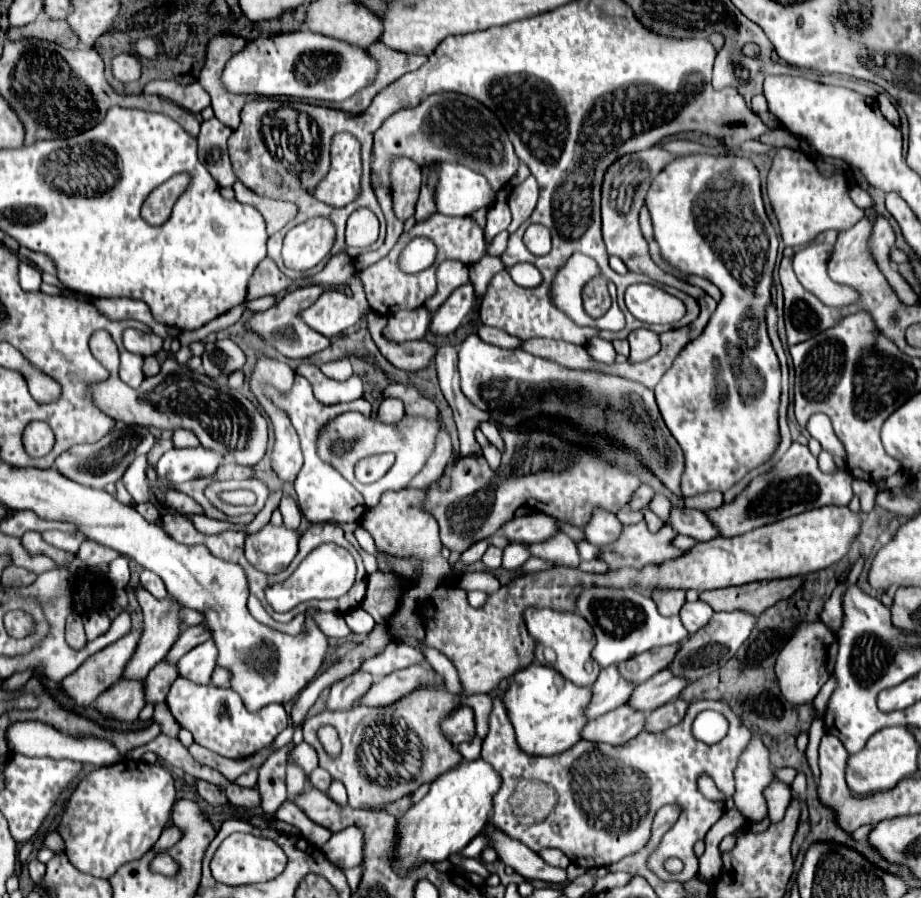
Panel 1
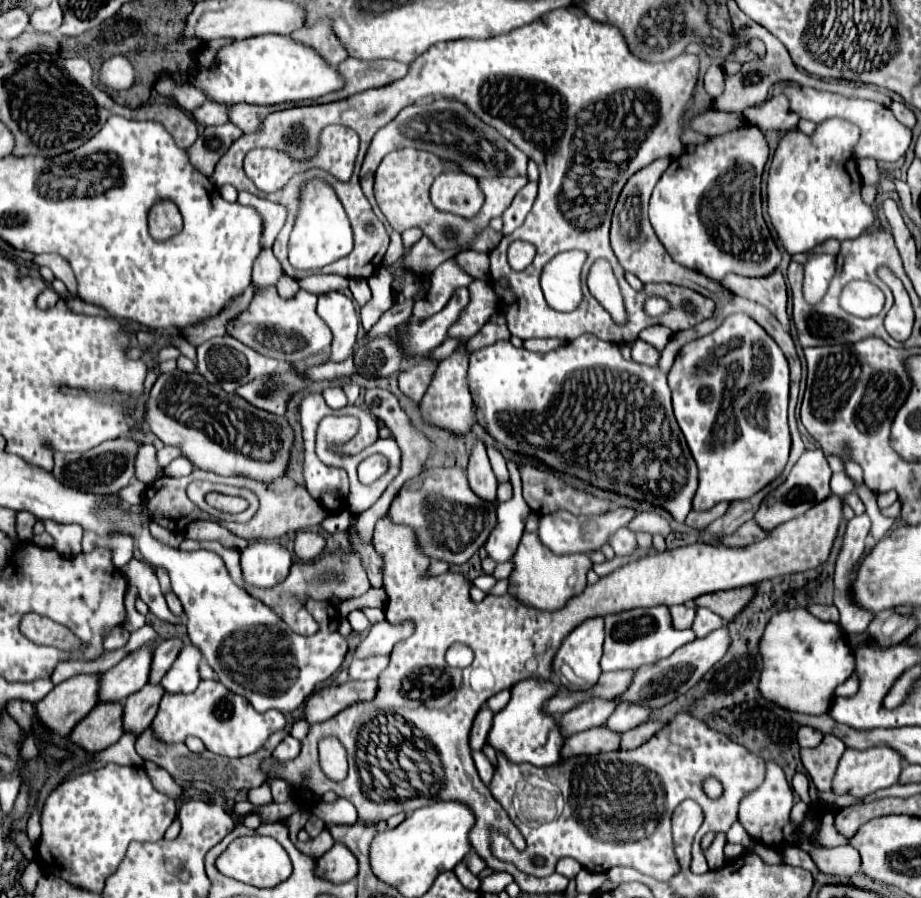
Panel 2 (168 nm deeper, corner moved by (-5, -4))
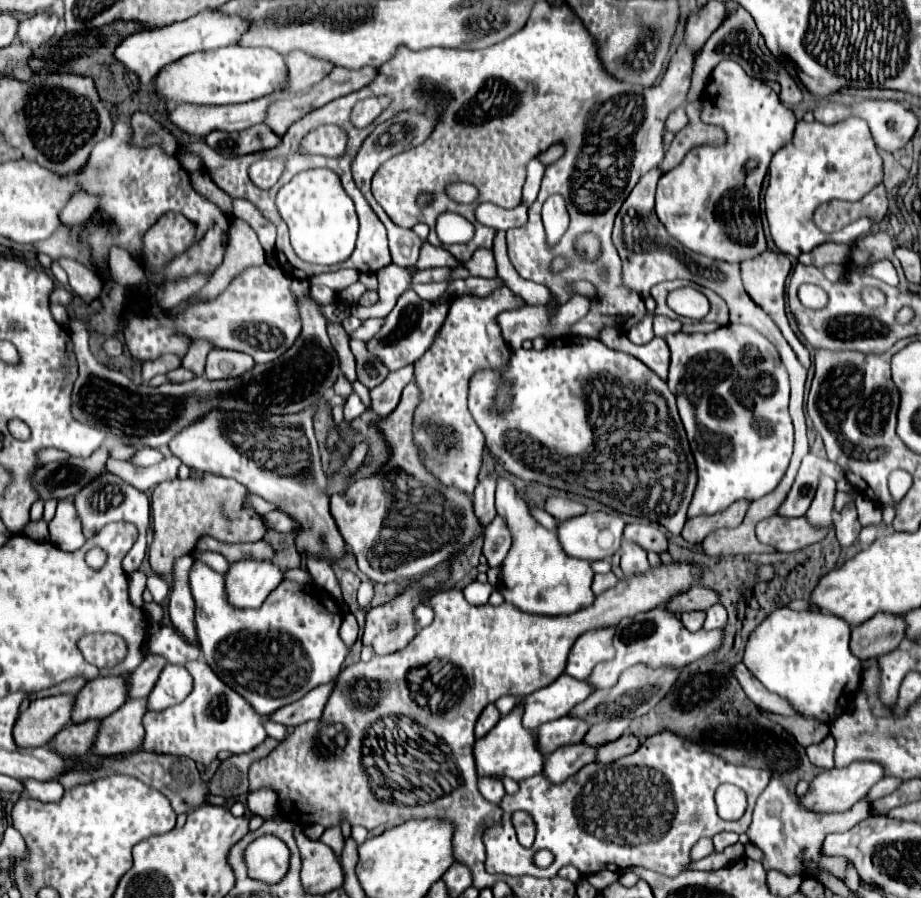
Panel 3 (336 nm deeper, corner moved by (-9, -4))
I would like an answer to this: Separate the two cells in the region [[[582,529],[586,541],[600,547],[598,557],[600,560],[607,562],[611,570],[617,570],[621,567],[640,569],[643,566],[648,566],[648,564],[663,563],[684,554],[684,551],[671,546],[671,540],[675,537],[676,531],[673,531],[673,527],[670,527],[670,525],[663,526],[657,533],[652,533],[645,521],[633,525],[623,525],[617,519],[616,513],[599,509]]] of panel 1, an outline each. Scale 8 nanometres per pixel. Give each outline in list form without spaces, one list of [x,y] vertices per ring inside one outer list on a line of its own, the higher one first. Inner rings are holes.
[[[601,511],[594,513],[589,523],[583,527],[586,541],[594,546],[602,547],[613,544],[621,537],[623,524],[617,519],[616,513]]]
[[[645,521],[633,525],[623,525],[621,537],[613,544],[602,546],[598,557],[607,562],[609,569],[621,567],[642,568],[651,563],[663,563],[677,558],[684,551],[671,546],[676,531],[670,525],[652,533]]]

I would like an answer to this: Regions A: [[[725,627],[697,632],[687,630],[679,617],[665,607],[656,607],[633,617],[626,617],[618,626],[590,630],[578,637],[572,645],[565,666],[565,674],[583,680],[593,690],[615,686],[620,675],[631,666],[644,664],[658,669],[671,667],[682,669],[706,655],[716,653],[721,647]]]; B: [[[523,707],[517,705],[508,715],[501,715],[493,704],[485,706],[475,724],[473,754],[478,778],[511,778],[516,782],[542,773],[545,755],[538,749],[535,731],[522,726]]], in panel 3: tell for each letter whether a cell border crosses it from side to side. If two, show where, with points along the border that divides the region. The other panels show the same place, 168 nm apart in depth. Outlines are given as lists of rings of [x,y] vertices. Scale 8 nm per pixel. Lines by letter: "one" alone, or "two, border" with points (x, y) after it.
A: two, border (615, 627), (612, 639), (614, 656), (609, 660), (599, 662), (585, 681)
B: two, border (501, 715), (488, 732), (475, 739)

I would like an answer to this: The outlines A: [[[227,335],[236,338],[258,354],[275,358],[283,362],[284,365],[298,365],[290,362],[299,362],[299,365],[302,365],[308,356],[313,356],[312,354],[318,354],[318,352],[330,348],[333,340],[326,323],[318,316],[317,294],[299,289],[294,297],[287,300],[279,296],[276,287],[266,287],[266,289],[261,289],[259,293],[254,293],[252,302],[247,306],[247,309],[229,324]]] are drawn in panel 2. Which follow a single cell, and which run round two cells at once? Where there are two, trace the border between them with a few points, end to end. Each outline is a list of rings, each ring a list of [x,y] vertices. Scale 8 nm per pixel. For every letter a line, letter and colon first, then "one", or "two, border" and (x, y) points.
A: one

